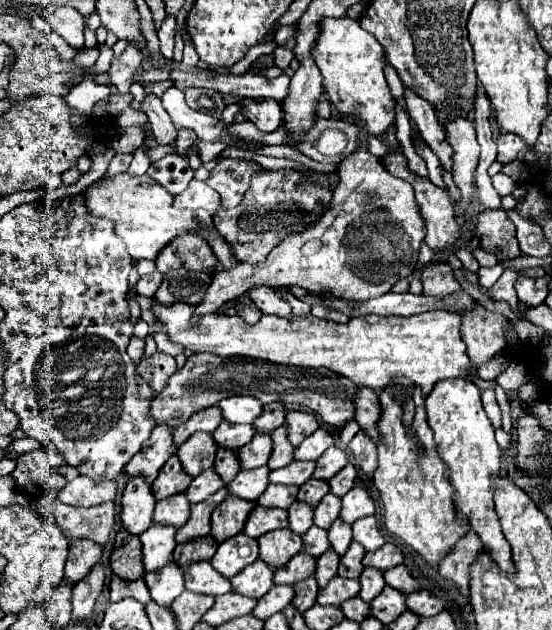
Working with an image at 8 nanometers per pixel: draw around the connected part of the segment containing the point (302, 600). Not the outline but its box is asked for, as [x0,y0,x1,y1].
[292,578,318,612]

